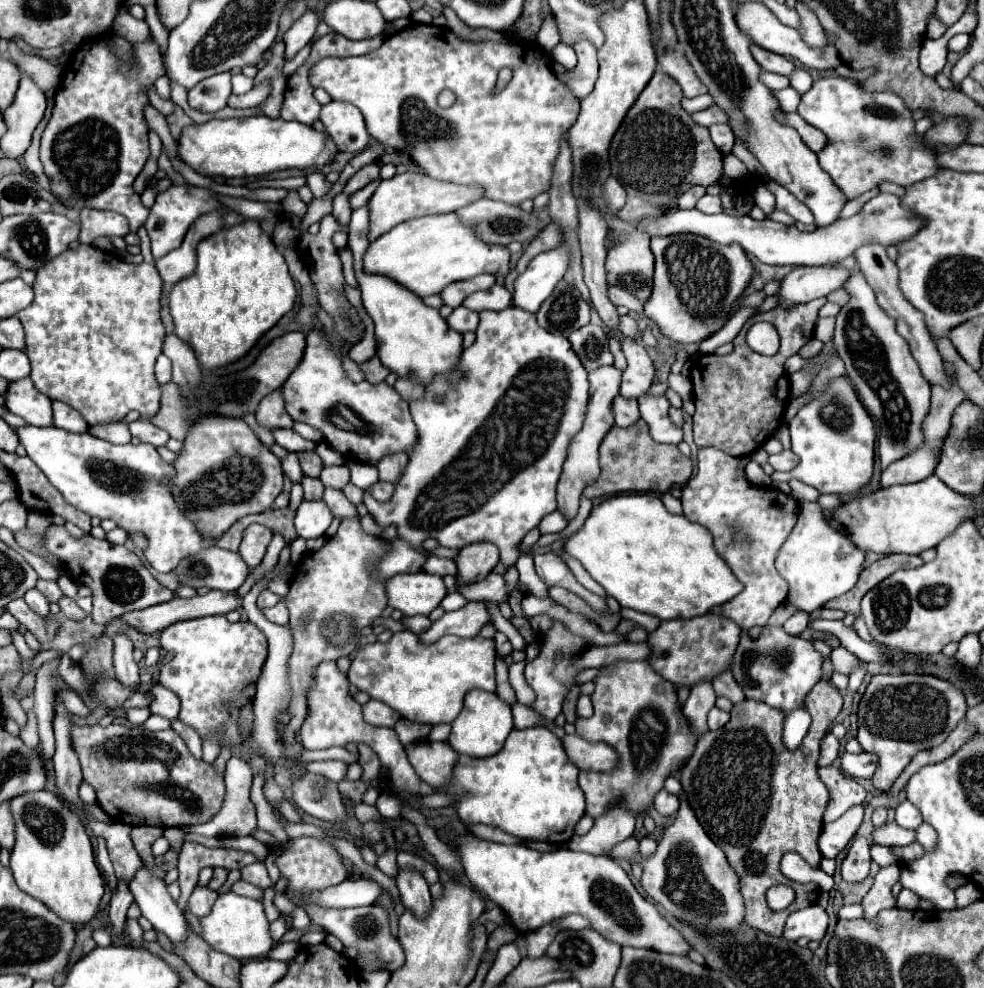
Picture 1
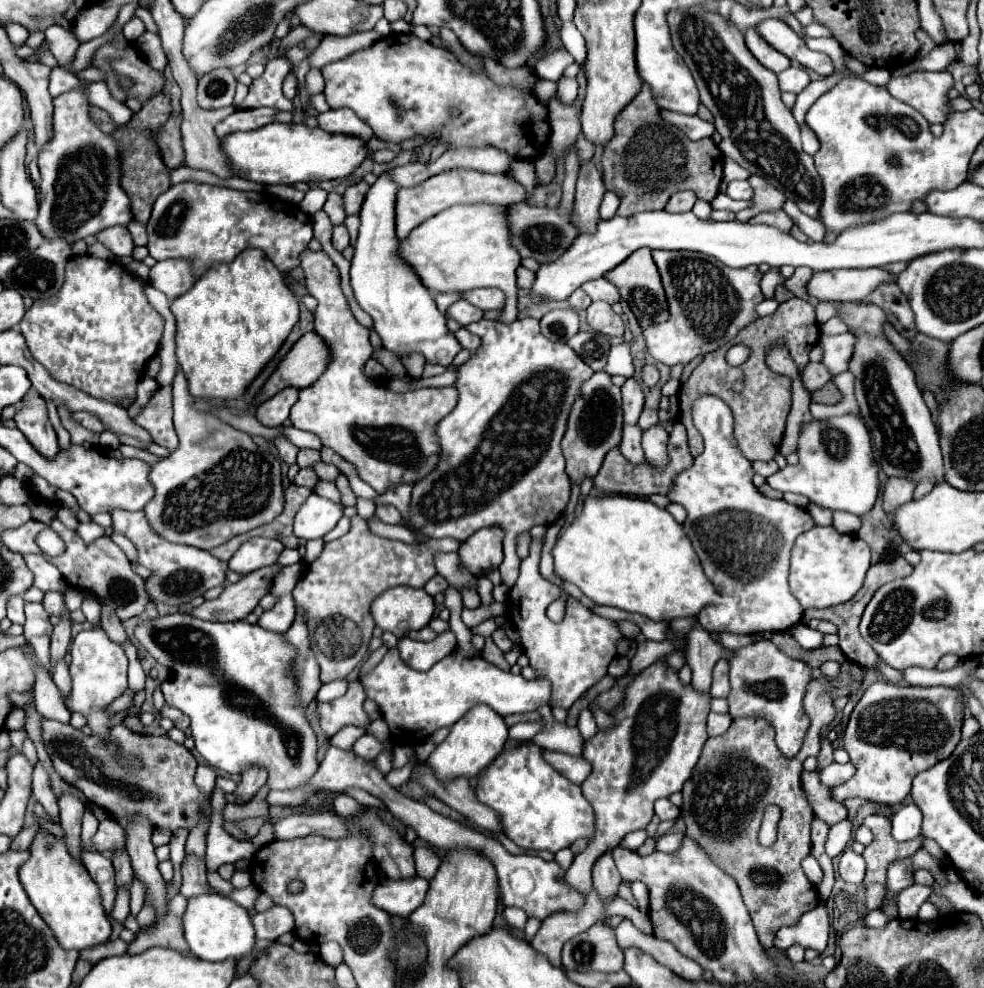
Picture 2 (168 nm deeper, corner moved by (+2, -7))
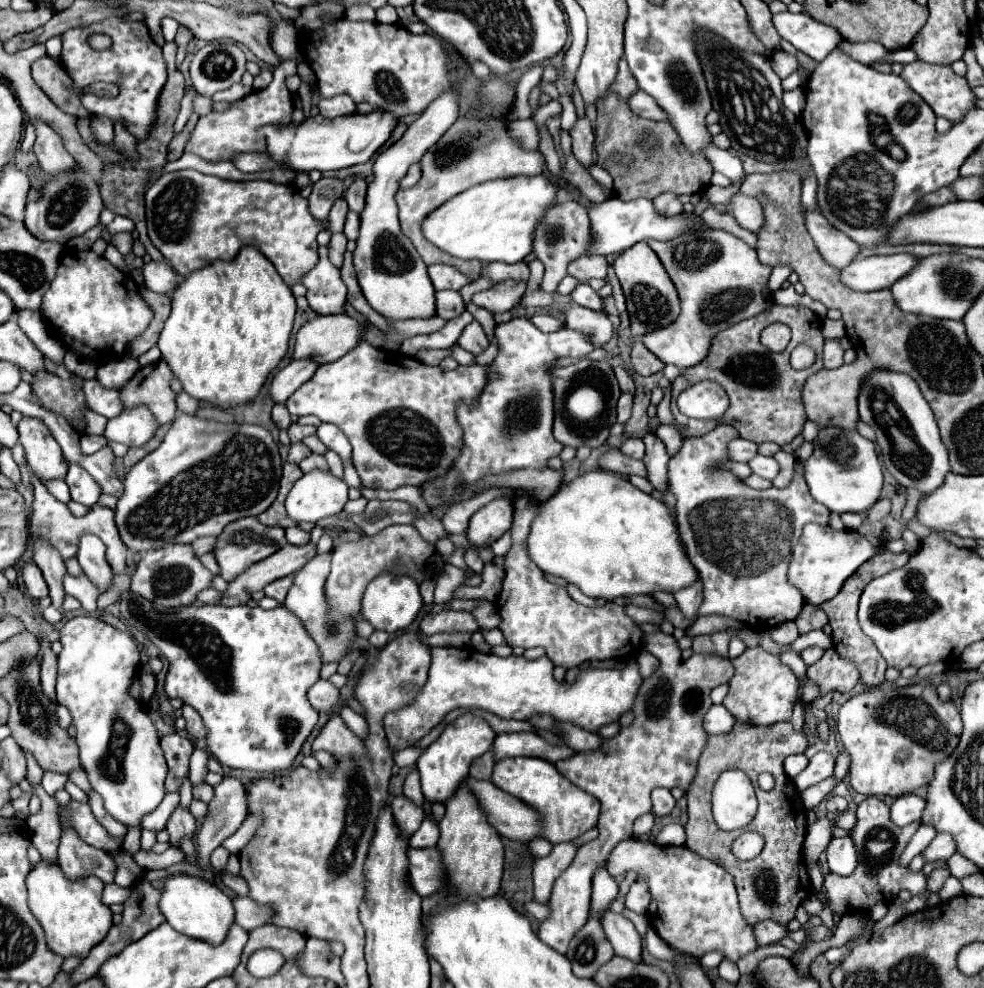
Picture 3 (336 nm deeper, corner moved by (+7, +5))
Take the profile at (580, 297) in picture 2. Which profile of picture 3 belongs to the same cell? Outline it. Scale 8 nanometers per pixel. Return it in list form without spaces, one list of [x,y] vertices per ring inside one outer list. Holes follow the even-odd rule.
[[[579,284],[573,292],[571,292],[571,300],[579,306],[591,308],[591,310],[601,310],[603,308],[603,300],[597,296],[597,292],[587,286],[587,284]]]

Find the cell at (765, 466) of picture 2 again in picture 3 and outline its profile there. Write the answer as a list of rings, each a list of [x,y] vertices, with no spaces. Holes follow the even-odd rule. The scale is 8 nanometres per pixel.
[[[737,438],[727,444],[727,456],[735,462],[749,462],[755,454],[757,454],[757,444],[753,444],[751,440]]]

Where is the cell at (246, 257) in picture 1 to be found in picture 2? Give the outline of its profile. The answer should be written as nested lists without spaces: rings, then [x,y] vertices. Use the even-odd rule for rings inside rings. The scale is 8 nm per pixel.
[[[246,248],[244,252],[240,252],[234,262],[228,266],[228,264],[212,264],[202,276],[200,280],[196,280],[196,284],[192,286],[190,292],[178,296],[176,300],[172,300],[172,306],[170,306],[174,318],[176,318],[176,358],[178,358],[178,364],[182,368],[182,372],[186,372],[186,378],[188,378],[188,384],[190,384],[190,392],[192,396],[196,398],[238,398],[244,394],[246,386],[256,378],[256,374],[264,368],[264,364],[276,354],[276,350],[280,348],[280,344],[288,338],[290,330],[294,328],[294,324],[298,322],[298,300],[296,296],[292,294],[292,290],[286,286],[284,282],[284,276],[282,272],[266,258],[266,254],[258,248]]]

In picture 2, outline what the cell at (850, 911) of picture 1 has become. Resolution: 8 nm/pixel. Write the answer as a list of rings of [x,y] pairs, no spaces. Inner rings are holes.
[[[872,910],[870,914],[866,914],[866,916],[862,918],[862,922],[864,922],[866,926],[872,926],[872,928],[880,928],[880,926],[884,926],[888,920],[890,920],[890,916],[886,916],[884,912],[878,912],[878,910]]]

